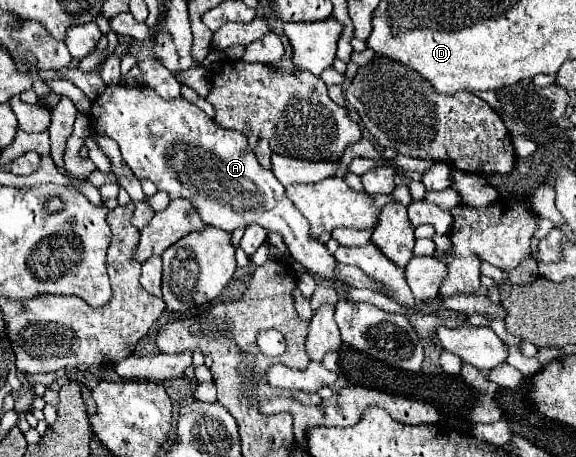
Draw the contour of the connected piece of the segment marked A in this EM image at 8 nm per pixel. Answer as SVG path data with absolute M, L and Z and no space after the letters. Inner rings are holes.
M111 85L105 89L99 99L93 101L89 111L91 129L97 135L111 137L117 141L123 161L129 165L133 175L137 179L151 179L159 191L167 191L171 199L183 197L191 201L191 205L199 211L201 219L207 225L213 225L217 229L223 229L227 233L235 231L237 227L247 225L261 225L267 231L277 231L283 235L289 253L295 261L299 261L303 267L323 275L337 279L335 269L335 257L327 251L325 245L309 237L309 223L305 217L293 207L293 203L285 195L285 187L275 179L275 175L269 169L263 169L257 161L257 157L251 153L247 139L243 133L233 129L223 129L221 125L215 125L205 111L201 111L197 105L185 101L183 97L165 101L161 99L151 87L141 85L135 89L125 89L123 85Z

